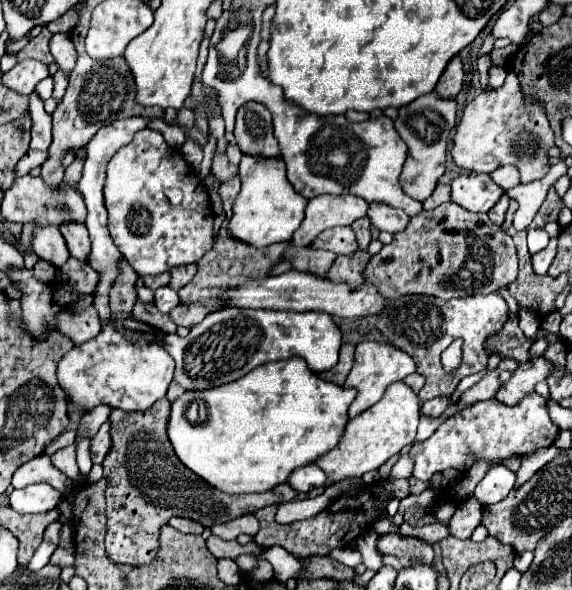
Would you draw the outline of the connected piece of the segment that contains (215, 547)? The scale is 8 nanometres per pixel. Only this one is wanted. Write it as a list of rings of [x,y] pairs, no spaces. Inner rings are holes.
[[[213,535],[206,540],[206,546],[217,559],[231,558],[235,560],[241,554],[258,554],[263,550],[263,547],[253,541],[241,545],[236,540],[226,541]]]

